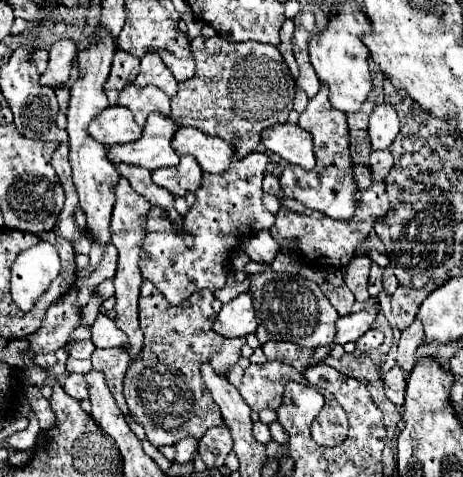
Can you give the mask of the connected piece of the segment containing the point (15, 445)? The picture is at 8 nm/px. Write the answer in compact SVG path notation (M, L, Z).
M34 412L29 413L28 427L23 431L18 431L8 437L8 445L13 450L27 450L30 447L34 447L40 437L41 429Z

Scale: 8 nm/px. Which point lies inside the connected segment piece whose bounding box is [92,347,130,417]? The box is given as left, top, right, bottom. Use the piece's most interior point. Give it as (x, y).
(113, 363)

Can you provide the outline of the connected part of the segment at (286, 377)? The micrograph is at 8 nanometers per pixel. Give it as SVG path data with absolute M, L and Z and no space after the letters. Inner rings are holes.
M266 361L262 365L250 365L244 369L238 391L248 407L258 413L262 409L278 409L282 405L282 387L288 381L306 383L304 375L294 367L280 361Z

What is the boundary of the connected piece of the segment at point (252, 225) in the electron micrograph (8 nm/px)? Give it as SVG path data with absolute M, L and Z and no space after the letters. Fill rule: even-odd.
M254 151L242 161L232 161L230 169L224 173L202 175L202 185L196 191L196 203L184 217L184 227L194 239L194 249L190 251L184 245L184 237L170 227L170 219L166 219L164 211L158 211L156 207L148 211L140 271L144 279L152 281L158 287L158 291L168 299L168 303L178 305L196 291L216 291L224 287L224 269L230 253L240 247L246 235L270 229L274 225L274 215L266 211L262 203L262 173L268 161L270 159L266 153Z

